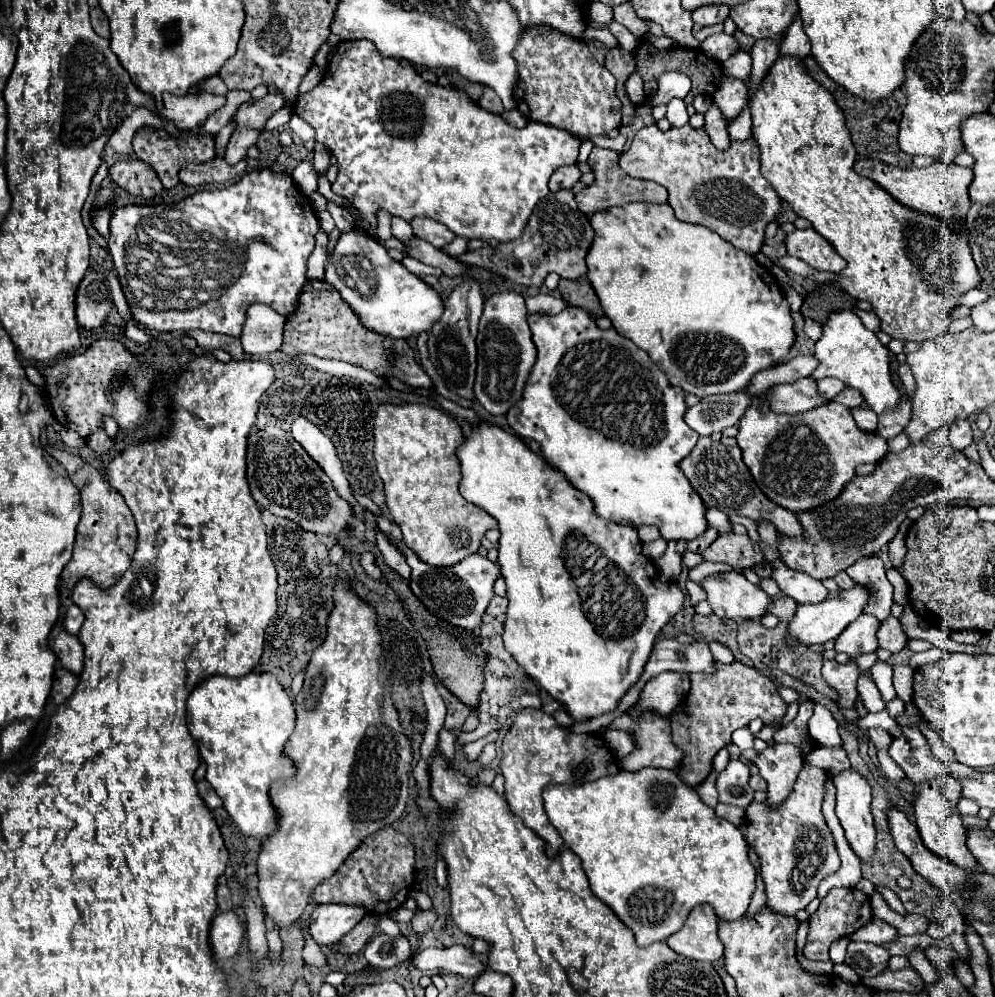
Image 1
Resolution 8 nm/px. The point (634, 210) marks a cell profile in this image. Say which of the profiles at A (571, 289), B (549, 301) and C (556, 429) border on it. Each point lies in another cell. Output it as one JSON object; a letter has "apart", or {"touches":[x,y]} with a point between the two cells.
{"A":{"touches":[596,294]},"B":"apart","C":{"touches":[650,358]}}

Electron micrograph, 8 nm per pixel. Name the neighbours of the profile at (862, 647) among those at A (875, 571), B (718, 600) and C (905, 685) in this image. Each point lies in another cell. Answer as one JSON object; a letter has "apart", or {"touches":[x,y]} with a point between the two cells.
{"A":{"touches":[873,615]},"B":"apart","C":"apart"}

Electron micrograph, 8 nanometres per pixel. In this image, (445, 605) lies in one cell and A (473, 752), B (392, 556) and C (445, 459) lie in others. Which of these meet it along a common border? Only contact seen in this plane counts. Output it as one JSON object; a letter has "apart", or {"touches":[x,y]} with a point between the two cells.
{"A":"apart","B":{"touches":[400,552]},"C":{"touches":[430,563]}}

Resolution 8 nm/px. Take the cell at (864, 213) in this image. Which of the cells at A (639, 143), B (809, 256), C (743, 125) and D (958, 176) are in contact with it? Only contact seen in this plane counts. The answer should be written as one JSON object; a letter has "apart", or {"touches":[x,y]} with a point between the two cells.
{"A":{"touches":[761,172]},"B":{"touches":[833,247]},"C":{"touches":[751,120]},"D":{"touches":[902,203]}}

